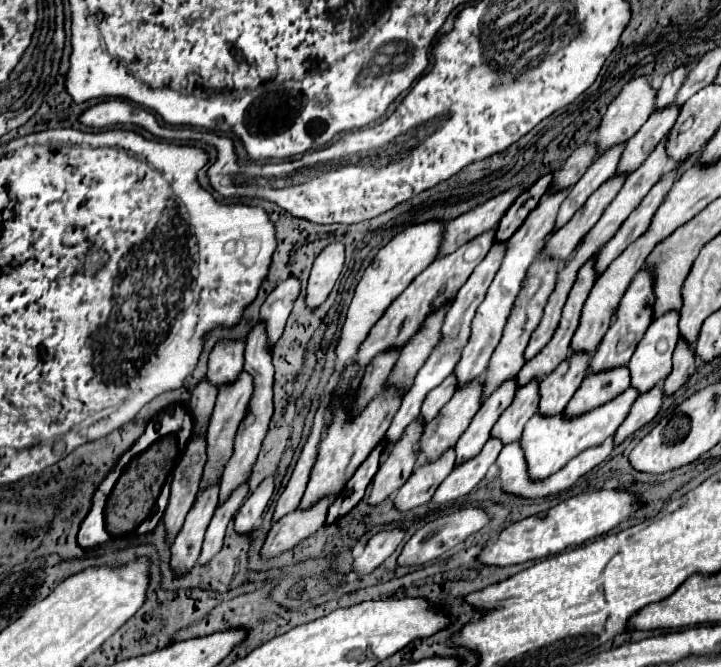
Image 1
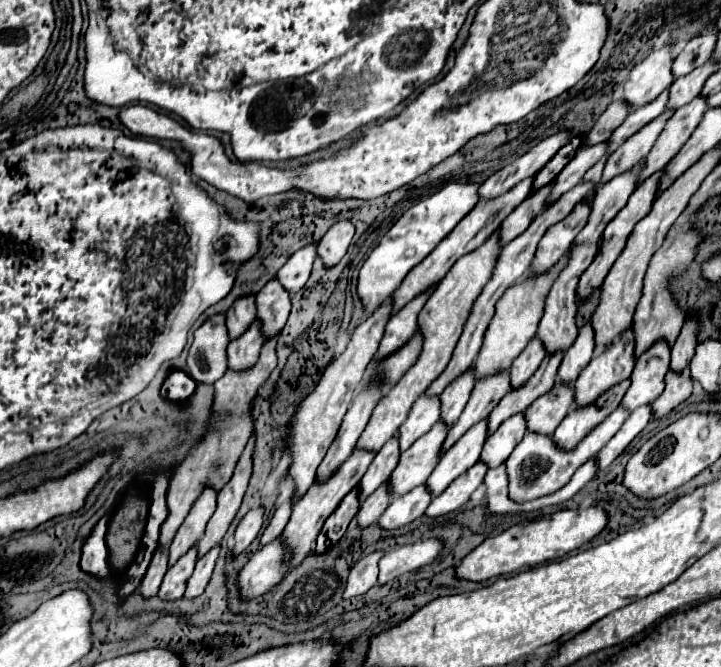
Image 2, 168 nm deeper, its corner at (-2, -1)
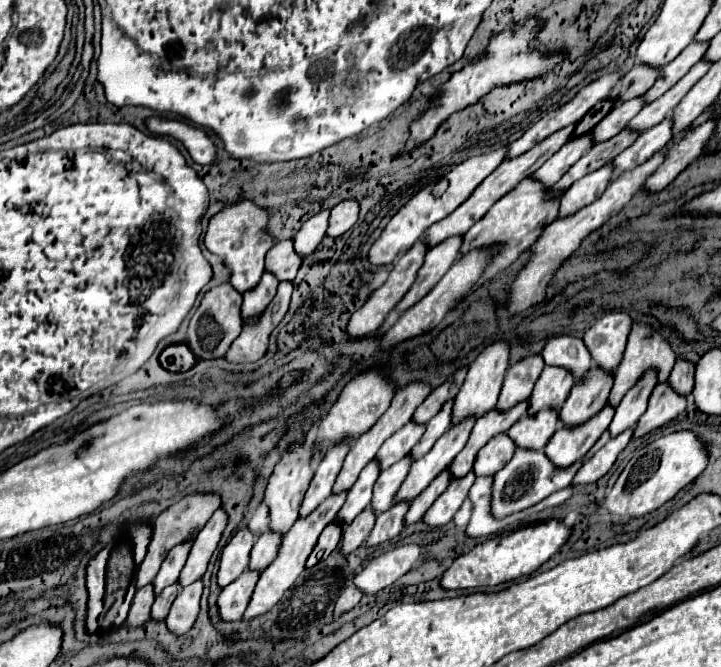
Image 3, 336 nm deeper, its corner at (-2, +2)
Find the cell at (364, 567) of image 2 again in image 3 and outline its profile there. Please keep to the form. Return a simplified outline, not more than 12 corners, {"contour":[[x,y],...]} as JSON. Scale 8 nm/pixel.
{"contour":[[347,586],[335,604],[335,616],[351,610],[363,592]]}

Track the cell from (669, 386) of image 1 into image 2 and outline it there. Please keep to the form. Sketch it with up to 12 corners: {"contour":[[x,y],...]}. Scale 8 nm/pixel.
{"contour":[[687,373],[665,375],[665,391],[653,401],[653,417],[661,419],[693,391]]}

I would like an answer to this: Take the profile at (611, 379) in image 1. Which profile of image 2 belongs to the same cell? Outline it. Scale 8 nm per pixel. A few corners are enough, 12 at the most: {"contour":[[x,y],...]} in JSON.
{"contour":[[629,381],[605,391],[595,403],[569,411],[553,433],[571,451],[619,407]]}

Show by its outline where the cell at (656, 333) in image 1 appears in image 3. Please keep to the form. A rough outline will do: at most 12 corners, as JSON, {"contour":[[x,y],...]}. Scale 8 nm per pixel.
{"contour":[[643,374],[619,402],[611,436],[633,428],[647,408],[657,378]]}

